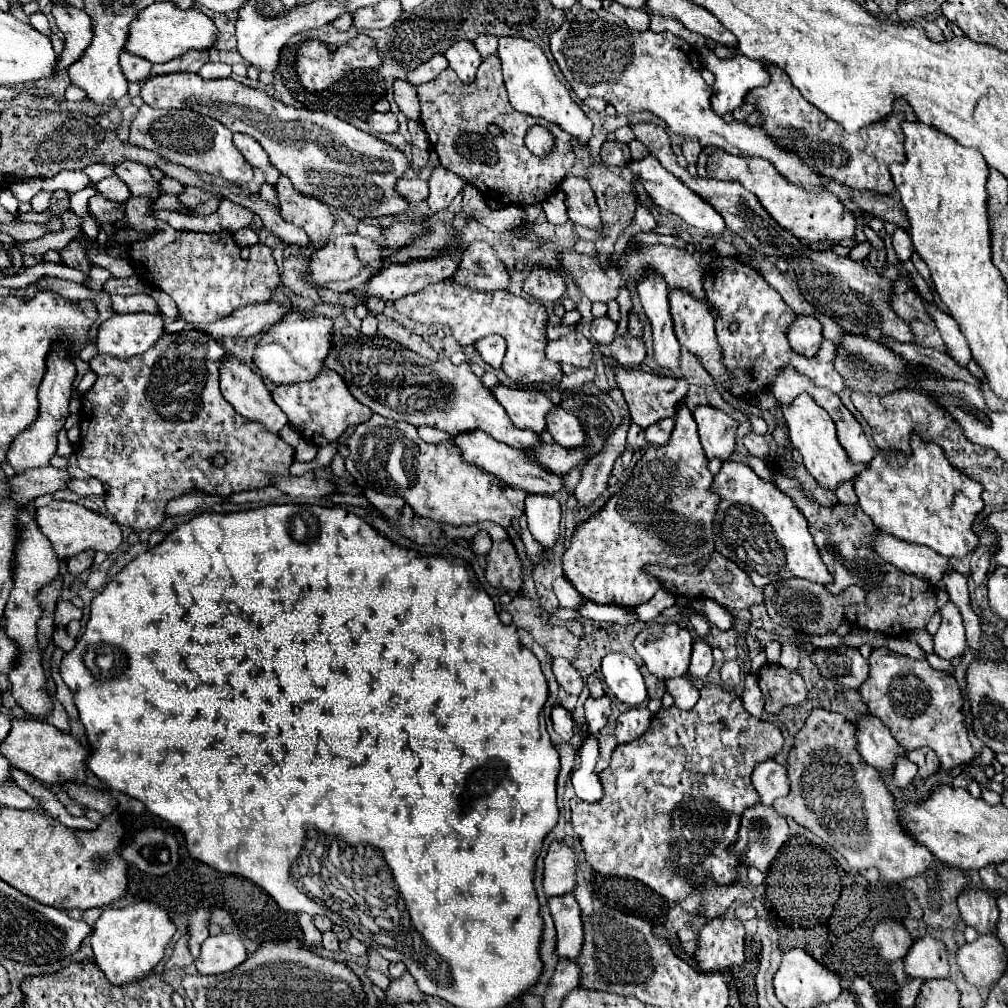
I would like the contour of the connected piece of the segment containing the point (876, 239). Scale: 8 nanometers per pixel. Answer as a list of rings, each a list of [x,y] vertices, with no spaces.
[[[865,227],[865,235],[867,235],[867,241],[871,243],[871,253],[869,253],[869,261],[875,265],[875,267],[883,267],[885,265],[885,243],[883,239],[871,231],[869,227]]]

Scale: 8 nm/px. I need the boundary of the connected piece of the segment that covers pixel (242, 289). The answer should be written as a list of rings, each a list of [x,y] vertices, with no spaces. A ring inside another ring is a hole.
[[[131,197],[125,205],[125,221],[145,231],[147,237],[131,247],[131,261],[147,281],[169,293],[187,323],[213,323],[229,317],[239,307],[267,301],[281,283],[271,249],[263,243],[253,245],[249,259],[241,257],[241,247],[229,231],[221,233],[181,233],[167,223],[153,221],[147,197]]]

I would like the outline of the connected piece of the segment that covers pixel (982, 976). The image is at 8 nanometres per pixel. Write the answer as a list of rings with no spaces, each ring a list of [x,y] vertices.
[[[981,935],[957,949],[957,965],[967,983],[975,987],[995,985],[1007,969],[1005,947],[995,935]]]

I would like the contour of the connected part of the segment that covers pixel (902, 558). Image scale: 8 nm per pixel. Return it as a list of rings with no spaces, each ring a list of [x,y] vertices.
[[[883,533],[877,535],[871,545],[881,559],[893,563],[897,569],[903,569],[905,573],[921,577],[929,585],[937,585],[947,571],[953,571],[953,565],[947,557],[939,557],[923,545],[909,545]]]

